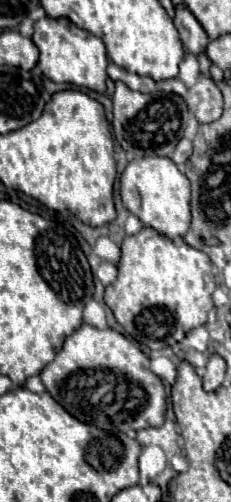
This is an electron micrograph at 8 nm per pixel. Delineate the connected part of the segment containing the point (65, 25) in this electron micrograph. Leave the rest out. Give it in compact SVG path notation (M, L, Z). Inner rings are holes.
M44 16L34 22L34 34L32 42L40 50L38 58L38 68L42 74L54 82L70 82L76 86L84 86L96 92L106 90L106 66L108 66L108 56L104 42L94 36L88 30L78 28L72 24L68 18L50 18Z

